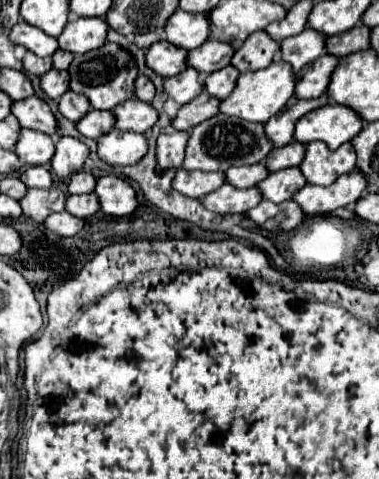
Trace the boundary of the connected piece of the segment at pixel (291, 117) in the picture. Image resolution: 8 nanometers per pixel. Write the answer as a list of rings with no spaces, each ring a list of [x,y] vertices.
[[[321,95],[317,99],[297,99],[293,105],[287,105],[281,113],[277,113],[277,117],[271,117],[265,123],[265,133],[269,133],[269,139],[277,145],[283,147],[287,143],[293,141],[293,129],[295,123],[309,111],[319,109],[323,105],[329,103],[327,95]]]

